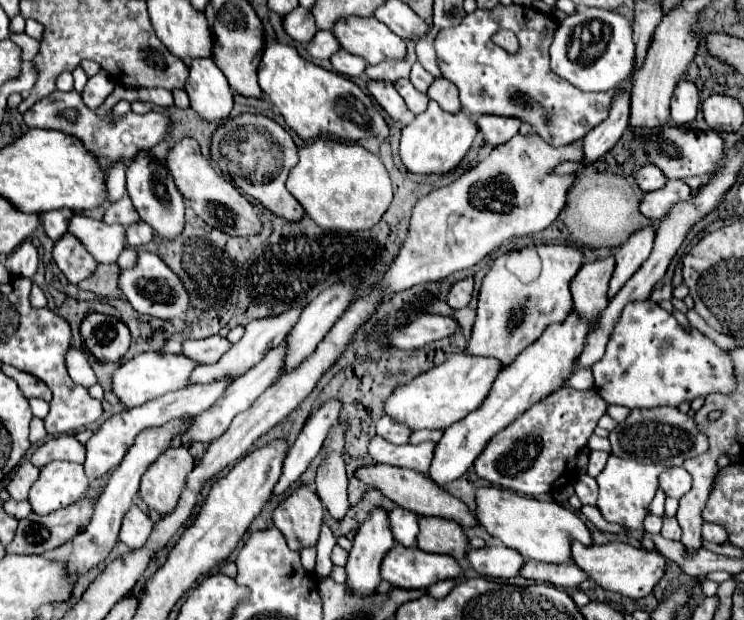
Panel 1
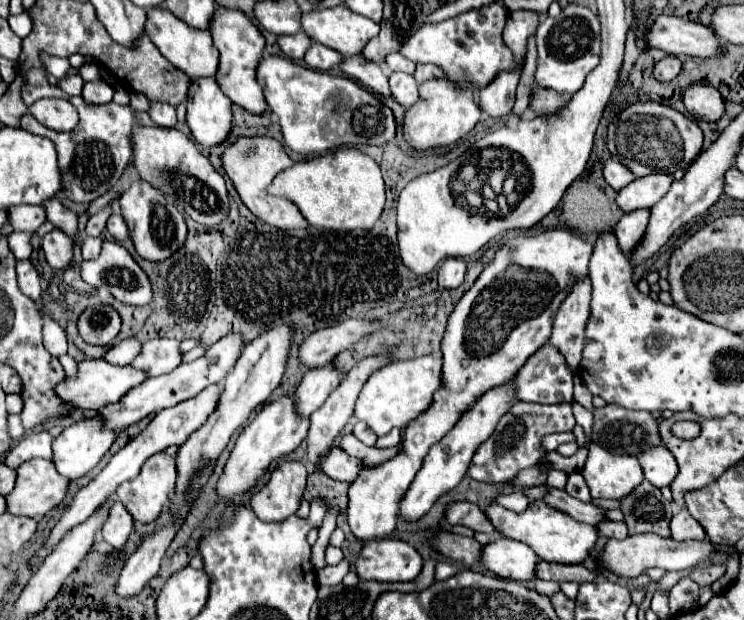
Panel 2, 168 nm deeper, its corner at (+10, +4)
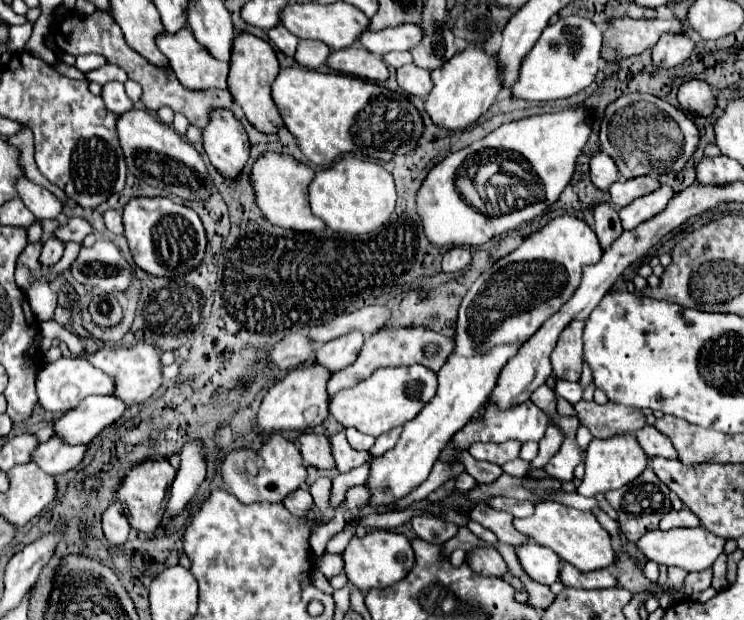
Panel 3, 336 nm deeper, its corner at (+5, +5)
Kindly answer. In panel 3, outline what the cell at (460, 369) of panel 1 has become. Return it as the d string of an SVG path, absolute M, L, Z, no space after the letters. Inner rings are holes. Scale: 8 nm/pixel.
M413 364L405 368L377 368L361 384L339 392L329 404L329 414L337 418L345 428L353 426L363 434L381 436L395 426L403 426L407 420L415 418L419 410L435 396L437 392L437 374L433 370Z

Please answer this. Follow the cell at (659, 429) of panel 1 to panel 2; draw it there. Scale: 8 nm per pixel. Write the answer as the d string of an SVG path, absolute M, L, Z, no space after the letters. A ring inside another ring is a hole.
M606 405L602 409L592 411L594 415L594 425L592 425L592 443L602 445L604 449L612 453L628 453L628 455L638 455L644 449L650 449L660 443L658 435L658 423L648 411L630 411L618 405Z

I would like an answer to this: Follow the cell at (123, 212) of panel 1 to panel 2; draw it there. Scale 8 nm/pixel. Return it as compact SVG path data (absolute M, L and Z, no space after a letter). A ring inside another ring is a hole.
M104 207L102 211L98 211L96 215L92 215L86 223L86 235L92 235L92 237L100 237L104 225L106 225L106 219L110 217L112 213L112 207Z

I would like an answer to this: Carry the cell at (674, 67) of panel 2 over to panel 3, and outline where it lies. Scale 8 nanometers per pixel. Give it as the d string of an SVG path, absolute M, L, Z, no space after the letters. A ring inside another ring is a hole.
M661 36L653 46L653 64L657 68L675 68L681 66L693 52L695 42L691 36Z

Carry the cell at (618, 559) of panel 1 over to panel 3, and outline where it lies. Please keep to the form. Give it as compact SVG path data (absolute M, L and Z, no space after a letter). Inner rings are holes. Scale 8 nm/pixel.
M673 528L673 530L651 530L645 536L639 538L637 548L647 556L647 560L655 560L657 564L665 566L677 566L685 572L699 572L705 568L711 568L717 556L723 552L725 540L719 536L713 536L705 528Z

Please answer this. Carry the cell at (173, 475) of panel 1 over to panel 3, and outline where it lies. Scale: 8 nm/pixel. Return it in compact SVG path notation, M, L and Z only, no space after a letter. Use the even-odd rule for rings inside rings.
M161 458L161 460L145 460L141 464L137 464L125 478L123 478L123 484L119 488L119 500L123 502L125 506L125 514L127 514L127 520L129 524L139 530L139 532L155 532L161 518L163 518L163 512L165 512L165 500L169 498L169 488L175 480L175 468L169 464L167 458Z

